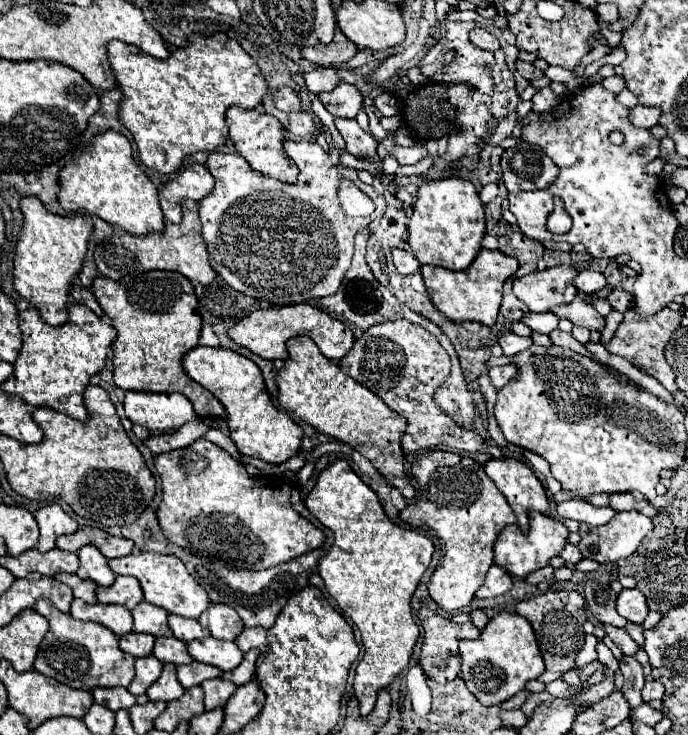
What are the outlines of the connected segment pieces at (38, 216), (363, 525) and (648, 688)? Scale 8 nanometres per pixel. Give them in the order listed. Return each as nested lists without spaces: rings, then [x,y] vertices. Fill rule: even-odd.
[[[22,197],[20,211],[24,223],[14,251],[14,289],[30,301],[48,325],[66,323],[66,305],[70,281],[80,273],[92,233],[92,219],[86,213],[70,217],[50,213],[36,197]]]
[[[338,459],[336,463],[332,463],[332,465],[328,465],[322,473],[320,473],[320,477],[318,477],[318,481],[316,481],[316,485],[312,487],[312,491],[306,495],[306,499],[304,499],[304,505],[306,505],[306,509],[322,523],[322,525],[326,525],[332,533],[334,533],[334,543],[332,543],[332,547],[330,547],[330,551],[318,561],[318,573],[320,573],[320,577],[324,579],[324,585],[326,585],[326,591],[332,595],[332,599],[338,603],[338,607],[342,609],[342,613],[344,615],[348,615],[356,625],[358,625],[358,629],[360,629],[360,633],[362,633],[362,645],[364,645],[364,659],[358,663],[358,667],[356,667],[356,679],[354,679],[354,693],[356,693],[356,699],[358,699],[358,703],[360,703],[360,713],[362,715],[366,715],[366,713],[370,713],[370,709],[374,709],[374,701],[376,701],[376,693],[378,693],[378,689],[382,689],[382,687],[388,687],[388,683],[400,673],[400,671],[404,671],[406,667],[408,667],[408,661],[410,661],[410,655],[412,655],[412,647],[414,647],[414,643],[418,641],[418,635],[420,635],[420,629],[418,629],[418,625],[416,625],[416,621],[414,621],[414,617],[412,617],[412,611],[410,611],[410,597],[412,597],[412,593],[416,591],[416,585],[420,583],[420,579],[422,579],[422,575],[424,575],[424,571],[428,569],[428,565],[430,565],[430,559],[432,559],[432,553],[434,553],[434,543],[428,539],[428,537],[424,537],[422,533],[418,533],[418,531],[414,531],[414,529],[402,529],[402,527],[398,527],[398,525],[394,525],[388,517],[386,517],[386,513],[384,513],[384,509],[382,509],[382,505],[380,505],[380,501],[378,501],[378,497],[376,497],[376,493],[368,487],[368,485],[364,485],[362,483],[362,479],[350,469],[350,465],[344,461],[344,459]]]
[[[648,681],[642,689],[642,699],[644,701],[652,701],[652,699],[660,699],[664,695],[664,689],[662,689],[662,683],[658,681]]]

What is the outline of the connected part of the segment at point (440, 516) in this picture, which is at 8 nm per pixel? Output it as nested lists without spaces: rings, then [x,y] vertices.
[[[424,451],[416,455],[410,471],[416,477],[416,497],[400,511],[400,519],[442,541],[442,557],[430,577],[428,593],[444,611],[464,609],[494,563],[492,547],[498,533],[506,525],[516,523],[514,513],[482,465],[470,457]]]

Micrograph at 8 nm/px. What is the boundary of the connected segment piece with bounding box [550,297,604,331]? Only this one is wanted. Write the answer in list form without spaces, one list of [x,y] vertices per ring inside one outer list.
[[[574,297],[570,303],[550,309],[550,313],[554,313],[558,319],[568,319],[574,325],[586,327],[590,331],[594,331],[594,329],[602,331],[604,329],[604,317],[592,305],[582,301],[580,297]]]

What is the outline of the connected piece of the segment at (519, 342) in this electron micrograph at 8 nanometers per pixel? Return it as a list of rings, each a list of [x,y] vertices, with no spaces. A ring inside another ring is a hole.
[[[506,333],[506,335],[498,337],[498,343],[500,343],[504,355],[516,355],[516,353],[528,349],[532,345],[532,339],[530,337],[518,337],[514,333]]]

